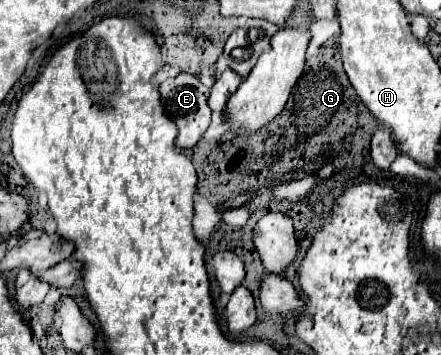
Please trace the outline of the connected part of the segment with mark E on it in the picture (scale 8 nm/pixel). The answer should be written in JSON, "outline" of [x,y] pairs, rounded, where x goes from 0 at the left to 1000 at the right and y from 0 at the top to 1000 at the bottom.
{"outline":[[[410,206],[397,223],[379,223],[361,239],[365,256],[365,279],[374,296],[374,318],[401,346],[406,358],[406,380],[401,380],[401,414],[424,420],[447,408],[447,397],[456,392],[456,380],[465,375],[465,363],[478,346],[478,307],[469,301],[469,273],[474,273],[474,245],[465,245],[442,211],[433,206]]]}

